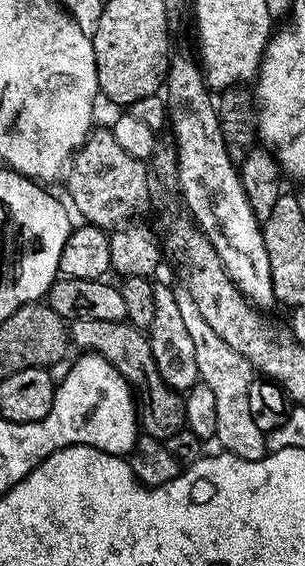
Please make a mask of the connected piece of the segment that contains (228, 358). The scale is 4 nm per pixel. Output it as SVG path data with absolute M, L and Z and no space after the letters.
M189 293L178 295L180 317L192 336L192 345L196 345L196 369L198 378L212 389L216 397L216 443L227 455L235 455L248 461L262 459L268 453L266 435L256 429L256 421L252 421L252 412L248 410L248 385L256 377L256 372L250 362L232 345L227 345L218 334L204 321L200 309L196 309L196 301L192 301Z

